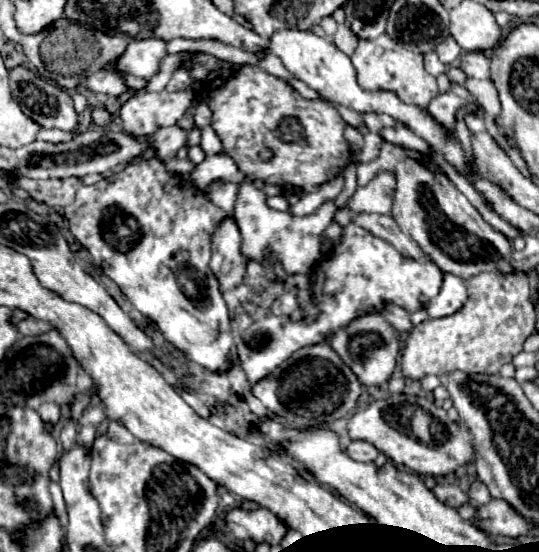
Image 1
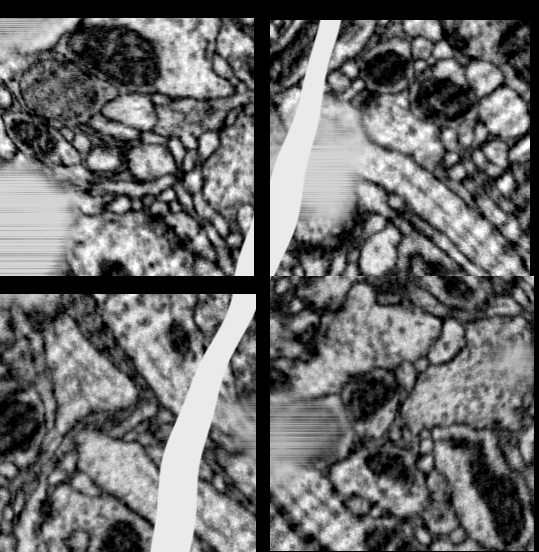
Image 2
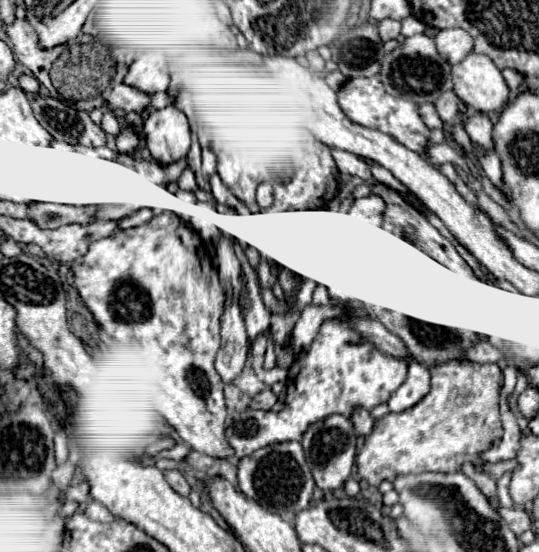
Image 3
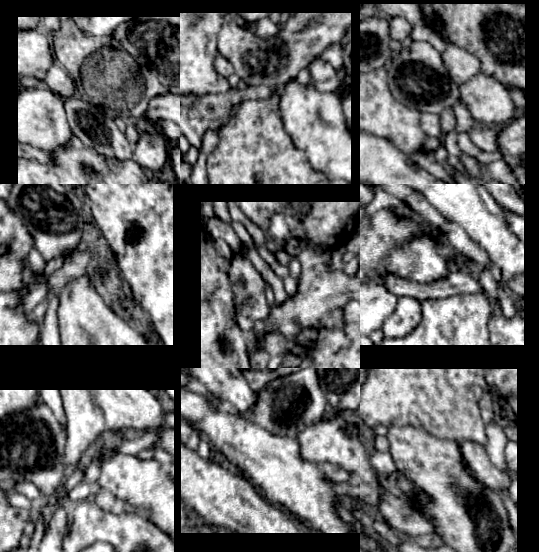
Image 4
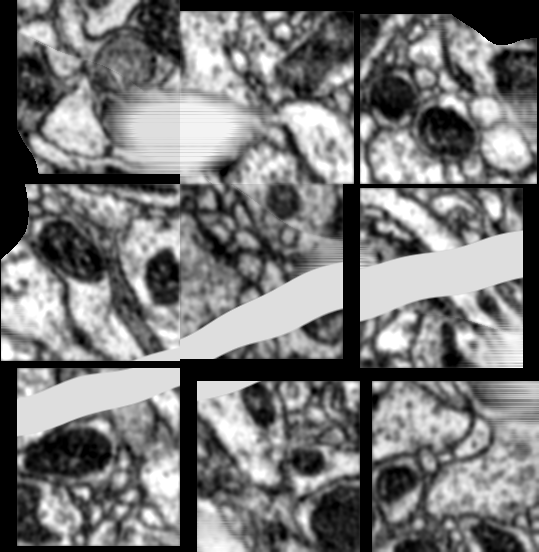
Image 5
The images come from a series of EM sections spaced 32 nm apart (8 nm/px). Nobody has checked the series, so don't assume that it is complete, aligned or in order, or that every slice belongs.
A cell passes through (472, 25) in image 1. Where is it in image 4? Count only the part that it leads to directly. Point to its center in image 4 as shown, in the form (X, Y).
(489, 102)

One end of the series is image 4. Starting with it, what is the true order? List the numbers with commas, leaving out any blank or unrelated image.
4, 2, 3, 5, 1

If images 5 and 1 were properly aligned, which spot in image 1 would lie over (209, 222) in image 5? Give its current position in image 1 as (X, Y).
(173, 161)

